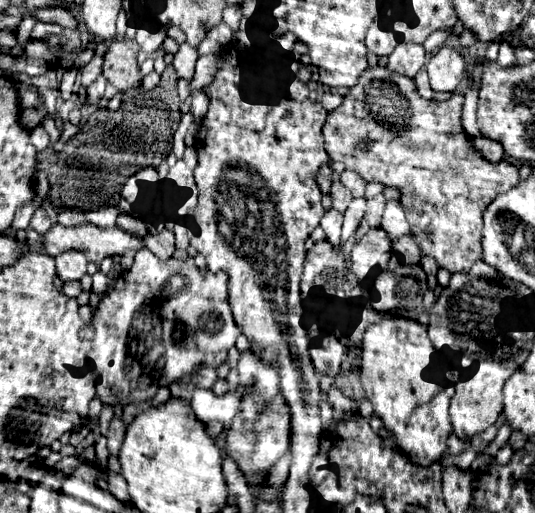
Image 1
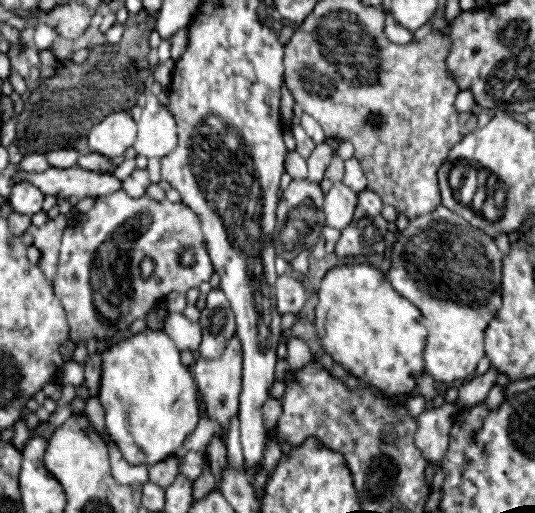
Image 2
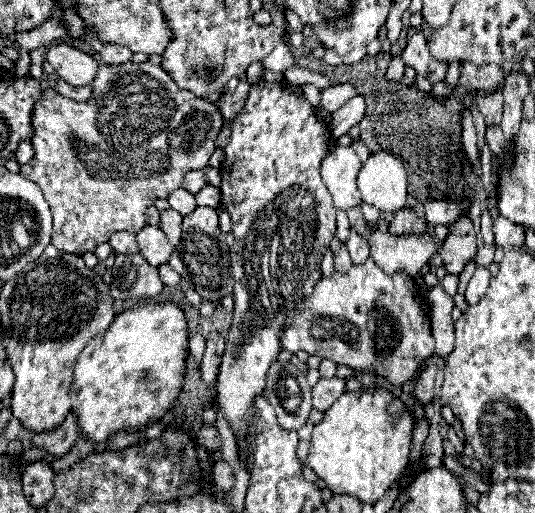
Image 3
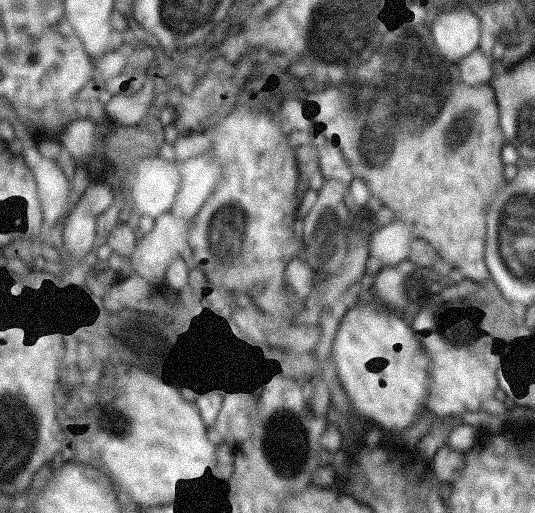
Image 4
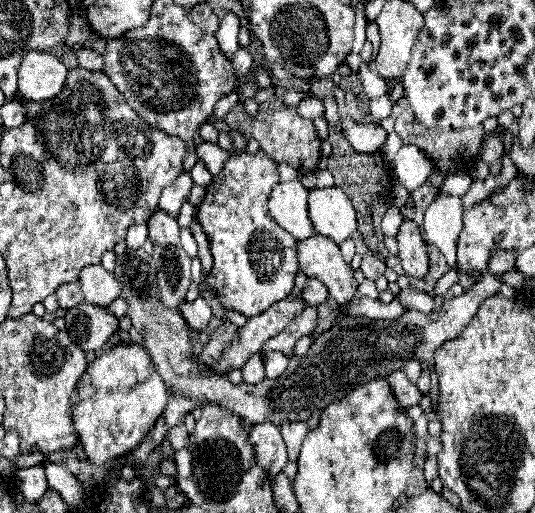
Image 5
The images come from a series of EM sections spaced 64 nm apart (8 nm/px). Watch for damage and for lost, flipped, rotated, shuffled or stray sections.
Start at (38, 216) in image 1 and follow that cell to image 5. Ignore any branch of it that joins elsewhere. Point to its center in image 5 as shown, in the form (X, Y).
(501, 262)

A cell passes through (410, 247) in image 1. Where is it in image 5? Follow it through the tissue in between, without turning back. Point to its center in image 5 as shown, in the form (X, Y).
(70, 295)

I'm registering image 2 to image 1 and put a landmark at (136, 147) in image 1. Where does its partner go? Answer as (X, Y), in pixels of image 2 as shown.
(101, 98)

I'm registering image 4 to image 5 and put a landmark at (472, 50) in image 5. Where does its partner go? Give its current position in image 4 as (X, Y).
(19, 35)

